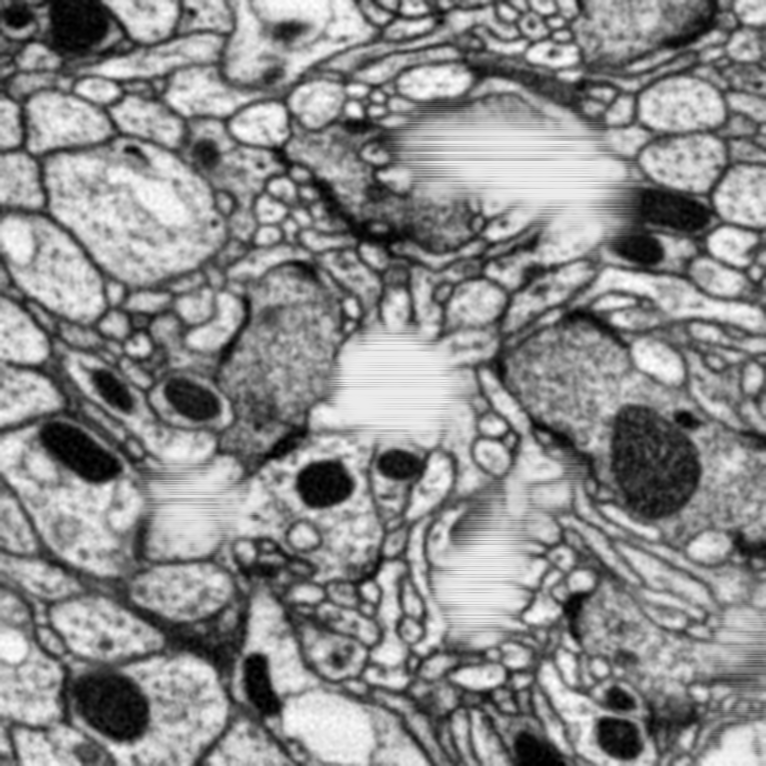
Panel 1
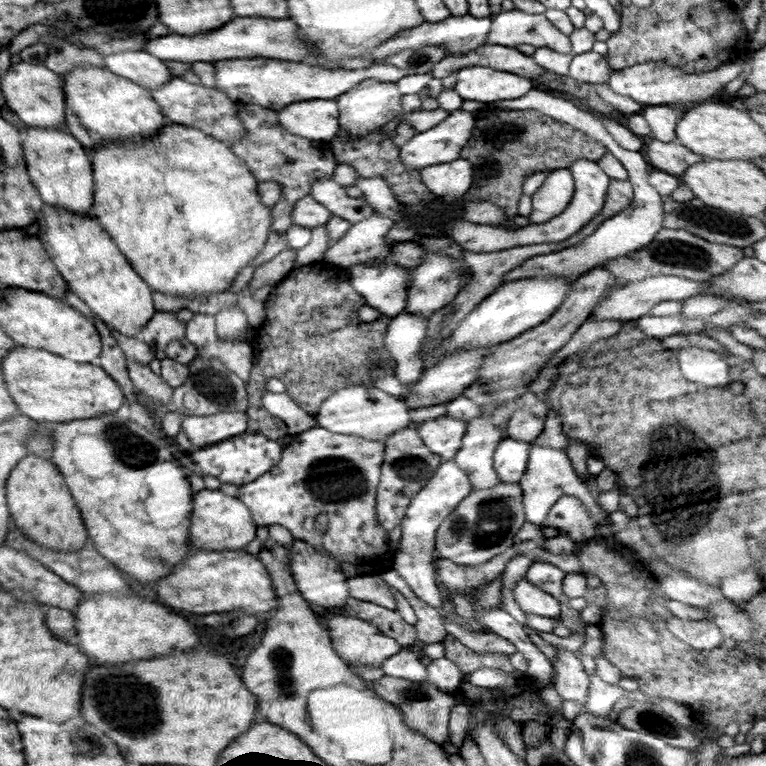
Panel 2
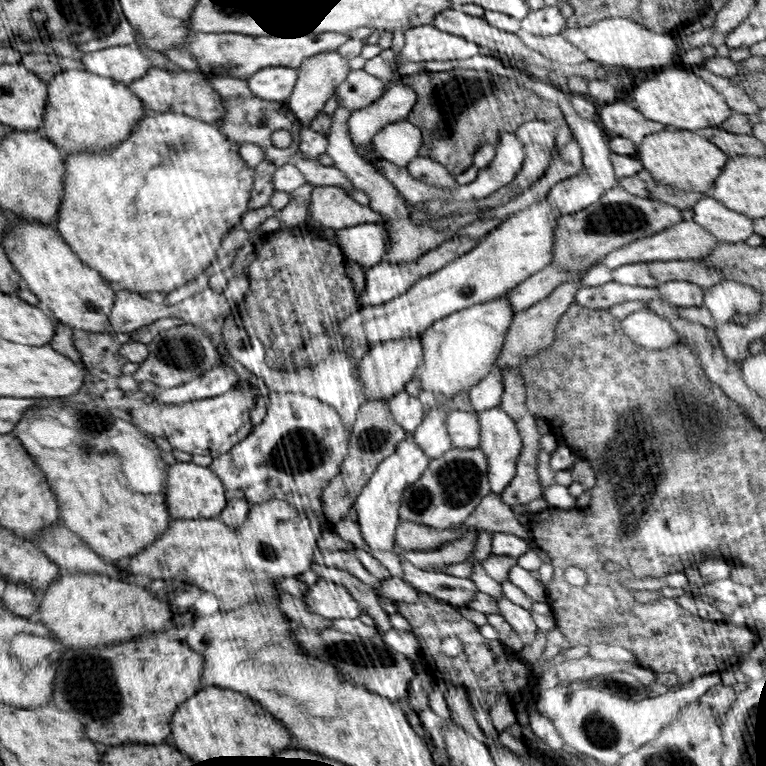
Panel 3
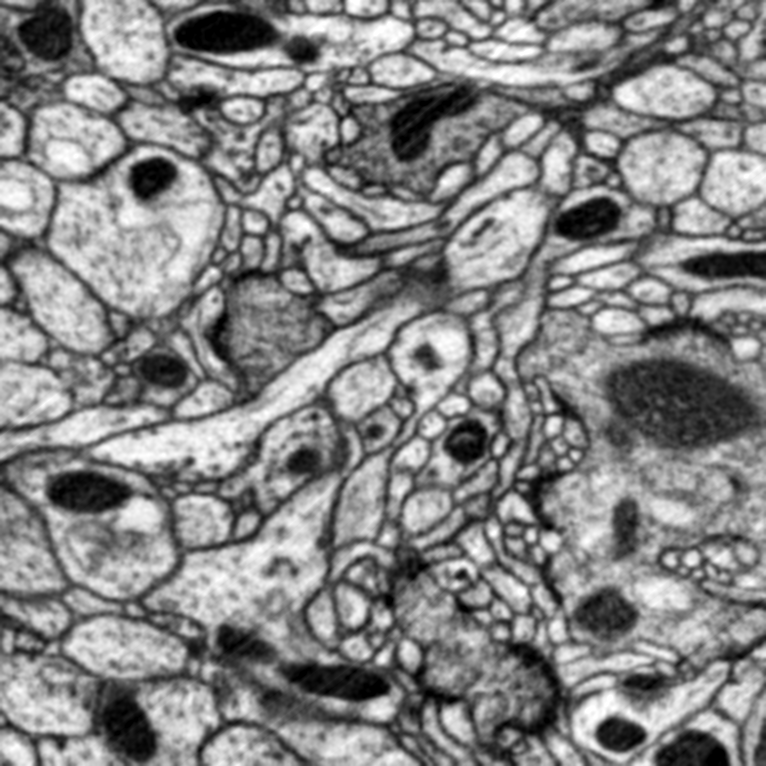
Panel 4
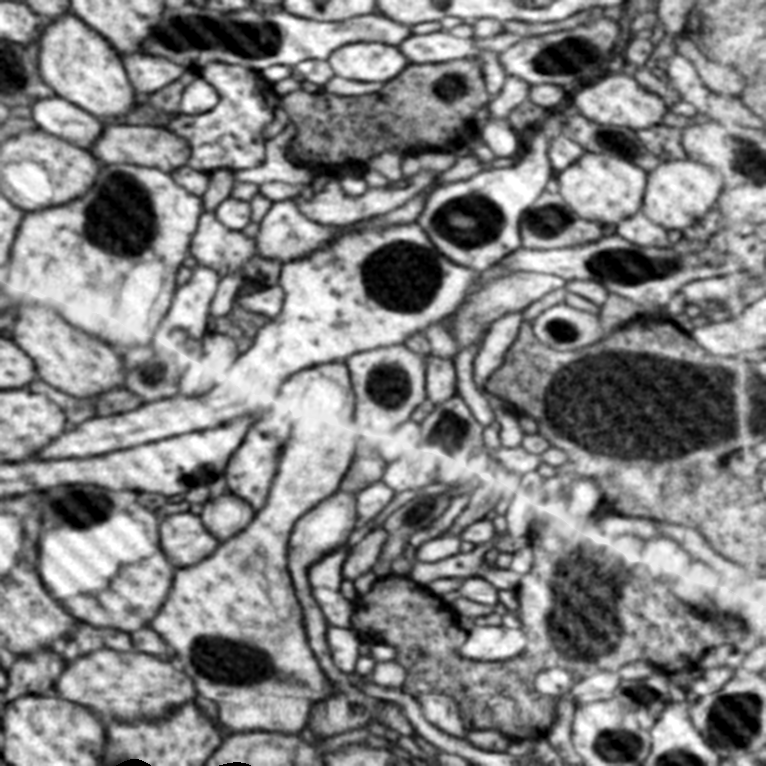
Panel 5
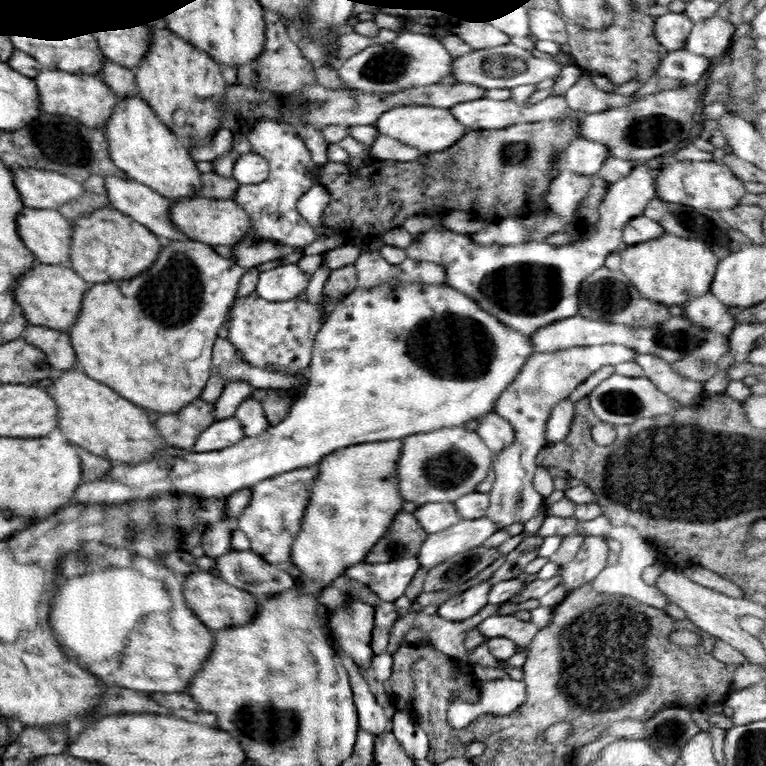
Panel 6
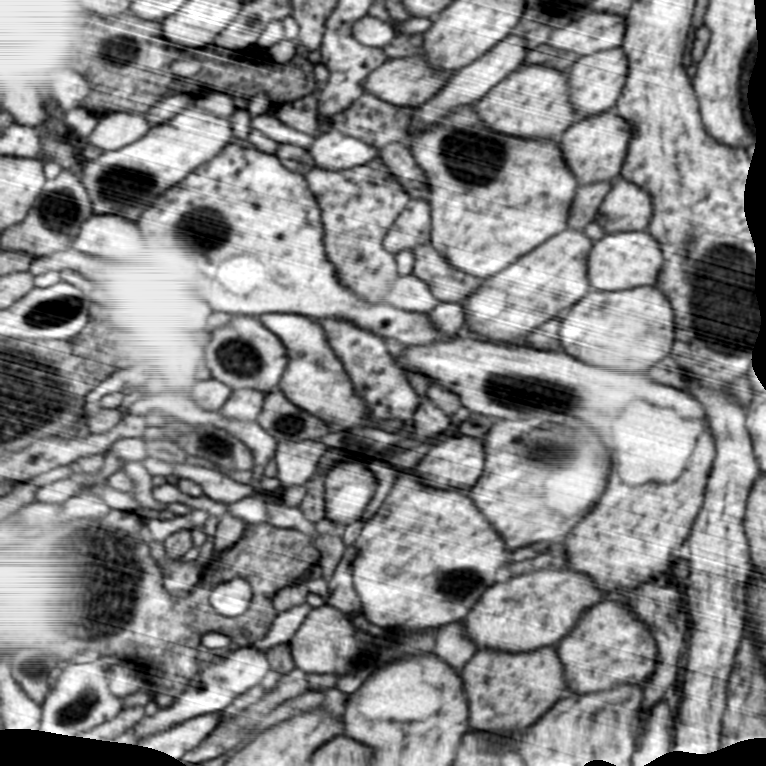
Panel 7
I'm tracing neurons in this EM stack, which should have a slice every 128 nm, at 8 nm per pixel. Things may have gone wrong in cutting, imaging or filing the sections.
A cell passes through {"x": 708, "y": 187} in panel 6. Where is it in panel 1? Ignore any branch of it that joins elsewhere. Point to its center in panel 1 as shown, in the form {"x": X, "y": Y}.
{"x": 676, "y": 105}

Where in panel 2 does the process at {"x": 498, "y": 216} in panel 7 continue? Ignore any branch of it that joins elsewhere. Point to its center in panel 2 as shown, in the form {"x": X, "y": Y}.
{"x": 186, "y": 219}

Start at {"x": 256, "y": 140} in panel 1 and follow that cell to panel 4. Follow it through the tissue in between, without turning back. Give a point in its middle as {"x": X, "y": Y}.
{"x": 239, "y": 111}

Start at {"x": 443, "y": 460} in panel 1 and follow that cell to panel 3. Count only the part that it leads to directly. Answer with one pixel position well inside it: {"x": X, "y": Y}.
{"x": 377, "y": 509}

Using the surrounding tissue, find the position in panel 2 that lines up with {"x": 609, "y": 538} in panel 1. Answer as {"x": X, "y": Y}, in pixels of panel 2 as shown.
{"x": 635, "y": 555}

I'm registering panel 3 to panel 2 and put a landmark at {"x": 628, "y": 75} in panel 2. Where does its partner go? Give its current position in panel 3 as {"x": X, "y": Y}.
{"x": 586, "y": 34}

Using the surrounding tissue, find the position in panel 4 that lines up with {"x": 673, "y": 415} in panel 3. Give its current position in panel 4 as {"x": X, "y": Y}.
{"x": 657, "y": 393}

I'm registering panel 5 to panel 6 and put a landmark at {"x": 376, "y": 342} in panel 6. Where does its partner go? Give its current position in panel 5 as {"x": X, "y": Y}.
{"x": 338, "y": 269}

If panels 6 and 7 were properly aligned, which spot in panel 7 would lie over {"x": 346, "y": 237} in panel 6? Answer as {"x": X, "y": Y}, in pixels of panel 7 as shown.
{"x": 286, "y": 112}

